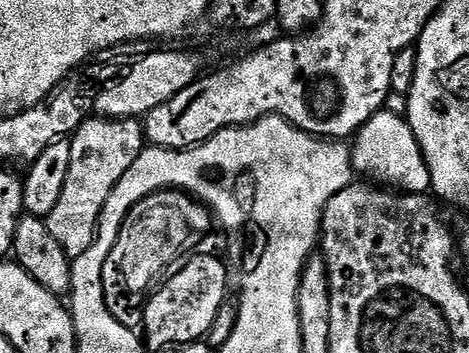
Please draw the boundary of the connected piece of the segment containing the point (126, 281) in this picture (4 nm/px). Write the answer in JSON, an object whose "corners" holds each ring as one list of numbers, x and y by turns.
{"corners":[[153,191,136,203,119,229,119,237,101,274,107,309,115,321,140,328,146,316,145,302,150,302,151,292,181,262,183,253,192,251,196,243,204,240,214,223,210,208,187,191]]}

